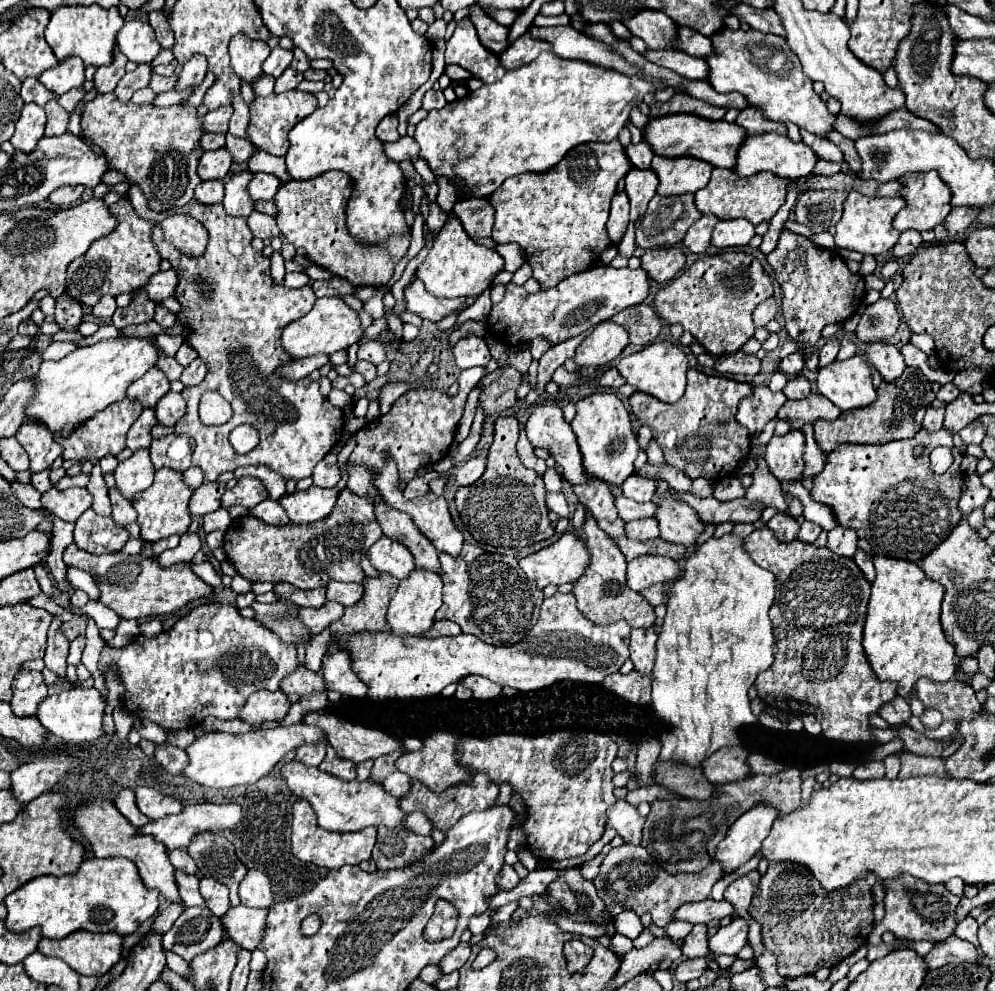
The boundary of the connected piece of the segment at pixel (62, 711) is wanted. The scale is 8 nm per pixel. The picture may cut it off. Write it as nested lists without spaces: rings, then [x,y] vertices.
[[[77,687],[77,689],[53,693],[39,705],[39,711],[37,711],[37,719],[41,721],[41,725],[67,743],[95,741],[97,737],[105,735],[103,717],[105,717],[105,697],[95,687],[89,687],[89,689]]]

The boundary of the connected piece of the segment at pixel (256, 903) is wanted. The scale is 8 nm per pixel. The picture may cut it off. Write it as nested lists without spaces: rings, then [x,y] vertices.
[[[249,869],[247,877],[239,885],[239,897],[247,907],[271,907],[275,899],[271,879],[263,871]]]

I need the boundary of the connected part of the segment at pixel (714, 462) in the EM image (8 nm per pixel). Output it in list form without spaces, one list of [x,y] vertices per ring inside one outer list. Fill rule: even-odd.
[[[697,369],[687,371],[687,391],[677,403],[663,403],[647,393],[629,397],[635,417],[653,431],[653,439],[663,449],[665,461],[681,469],[691,479],[719,479],[729,475],[749,453],[751,435],[735,419],[735,411],[743,397],[751,395],[749,383],[739,383],[727,377],[705,375]]]

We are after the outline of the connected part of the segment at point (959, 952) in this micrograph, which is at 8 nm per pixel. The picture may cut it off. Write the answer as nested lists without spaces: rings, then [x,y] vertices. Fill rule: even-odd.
[[[951,935],[943,943],[937,943],[933,947],[925,955],[925,961],[927,961],[929,969],[937,969],[947,963],[977,963],[977,955],[979,953],[971,943],[961,941],[955,935]]]

